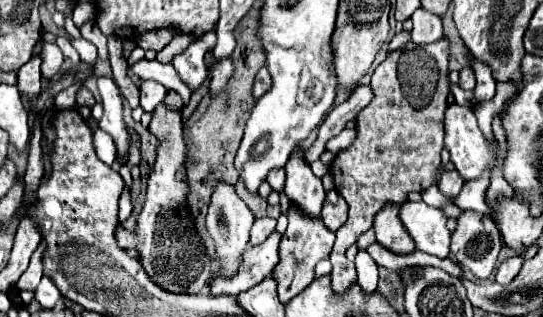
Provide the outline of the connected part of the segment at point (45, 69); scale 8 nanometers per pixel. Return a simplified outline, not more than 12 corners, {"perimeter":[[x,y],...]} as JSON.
{"perimeter":[[57,44],[41,46],[41,74],[53,78],[63,66]]}

